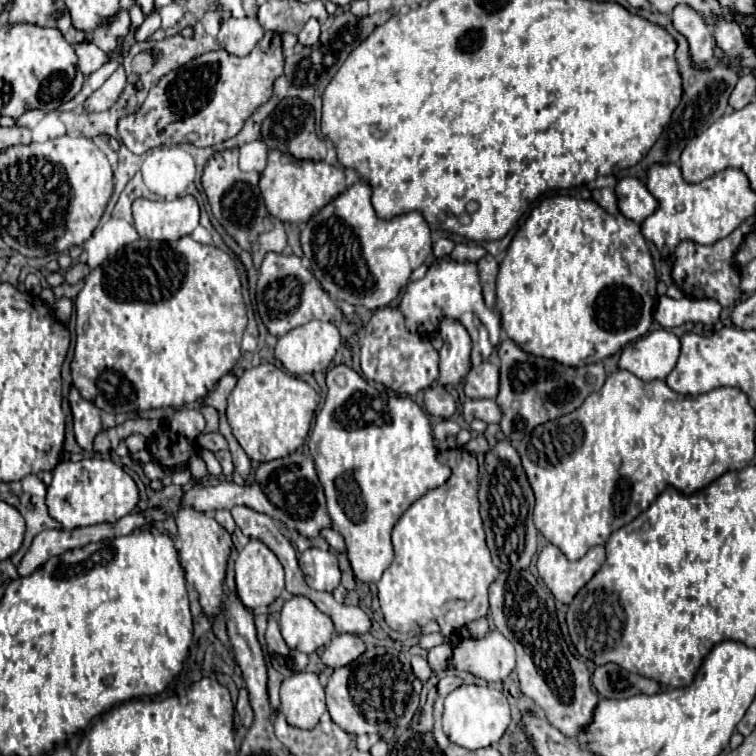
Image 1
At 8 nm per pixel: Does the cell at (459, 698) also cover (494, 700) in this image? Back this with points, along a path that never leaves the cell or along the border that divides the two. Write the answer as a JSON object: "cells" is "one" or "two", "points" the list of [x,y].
{"cells":"one","points":[[476,706]]}

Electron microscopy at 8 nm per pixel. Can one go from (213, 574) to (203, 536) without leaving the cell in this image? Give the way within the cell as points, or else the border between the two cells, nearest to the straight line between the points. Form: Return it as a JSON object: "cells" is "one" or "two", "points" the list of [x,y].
{"cells":"one","points":[[206,555]]}

